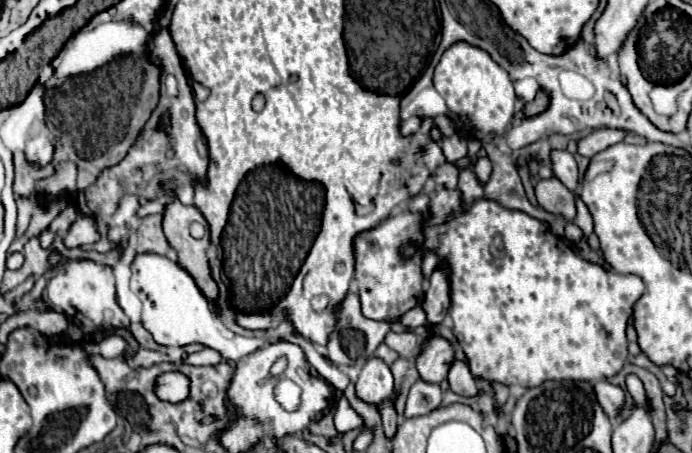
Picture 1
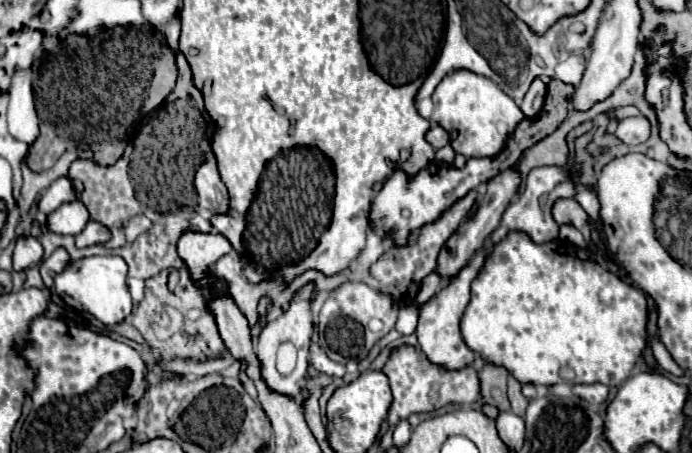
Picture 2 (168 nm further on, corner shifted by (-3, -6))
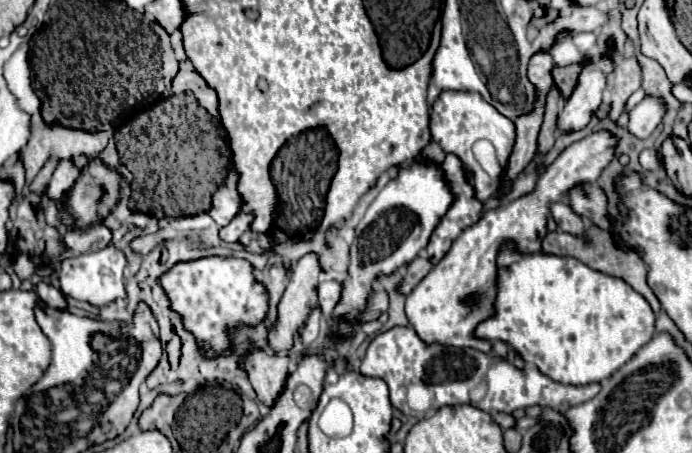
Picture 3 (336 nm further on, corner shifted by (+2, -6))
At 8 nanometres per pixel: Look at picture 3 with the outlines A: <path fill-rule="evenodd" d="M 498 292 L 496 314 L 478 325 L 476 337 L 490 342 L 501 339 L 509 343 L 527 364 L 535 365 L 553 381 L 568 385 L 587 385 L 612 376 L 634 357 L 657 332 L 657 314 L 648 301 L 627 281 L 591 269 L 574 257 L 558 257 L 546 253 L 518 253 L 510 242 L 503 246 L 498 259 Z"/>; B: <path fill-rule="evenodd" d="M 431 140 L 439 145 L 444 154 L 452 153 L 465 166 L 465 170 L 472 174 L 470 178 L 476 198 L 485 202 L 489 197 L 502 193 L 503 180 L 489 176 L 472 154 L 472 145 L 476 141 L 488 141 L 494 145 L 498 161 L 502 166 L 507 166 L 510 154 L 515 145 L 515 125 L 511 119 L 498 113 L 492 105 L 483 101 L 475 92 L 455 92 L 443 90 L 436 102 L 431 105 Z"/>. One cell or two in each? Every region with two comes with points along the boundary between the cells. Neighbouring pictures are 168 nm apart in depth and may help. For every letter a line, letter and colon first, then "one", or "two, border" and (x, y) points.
A: one
B: one

